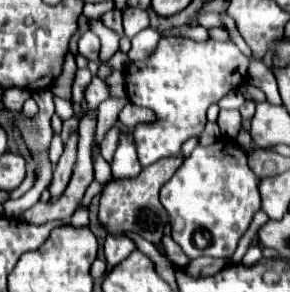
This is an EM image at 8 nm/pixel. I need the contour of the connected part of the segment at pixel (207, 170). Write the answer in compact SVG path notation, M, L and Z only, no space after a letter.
M221 136L207 148L199 146L161 188L161 204L171 218L171 236L189 258L233 256L239 238L261 210L259 178L247 162L247 152L233 138Z

